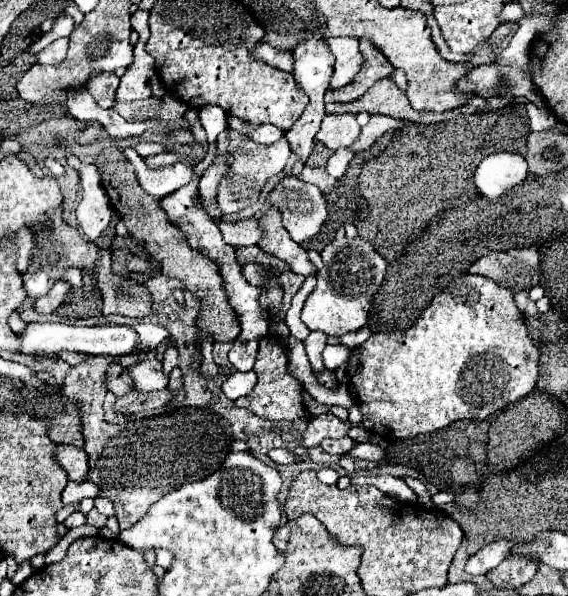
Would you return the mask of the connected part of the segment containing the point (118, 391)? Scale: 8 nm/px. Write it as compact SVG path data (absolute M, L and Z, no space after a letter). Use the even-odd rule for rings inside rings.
M118 363L113 364L110 369L108 369L108 373L106 375L106 387L108 387L108 391L112 391L116 397L122 397L122 395L126 395L128 391L130 391L130 379L122 373L122 365L118 365Z

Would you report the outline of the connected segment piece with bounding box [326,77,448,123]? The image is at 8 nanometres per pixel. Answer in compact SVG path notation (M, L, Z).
M384 77L382 81L376 81L360 99L352 103L328 103L326 113L360 113L366 111L370 115L390 115L396 119L406 121L422 121L422 123L438 123L446 121L448 113L434 113L434 111L414 111L406 93L390 79Z

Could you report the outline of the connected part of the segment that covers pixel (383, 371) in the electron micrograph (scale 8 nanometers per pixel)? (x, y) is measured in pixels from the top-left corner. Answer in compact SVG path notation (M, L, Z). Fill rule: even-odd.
M462 273L458 277L454 277L440 293L434 295L434 299L430 301L430 305L418 315L418 319L414 321L412 327L400 331L382 331L382 333L372 333L368 337L368 341L364 341L360 345L360 357L358 357L358 369L354 371L354 375L350 377L350 383L356 389L356 403L362 411L362 427L368 429L370 433L378 435L378 437L396 437L396 439L406 439L406 437L414 437L418 433L430 433L436 429L442 429L458 419L486 419L488 415L492 415L498 409L504 409L506 405L516 403L518 399L526 397L538 379L538 349L532 345L528 331L526 331L526 321L524 315L518 311L516 303L514 303L514 295L496 285L492 279L486 279L482 275L470 275L470 273Z

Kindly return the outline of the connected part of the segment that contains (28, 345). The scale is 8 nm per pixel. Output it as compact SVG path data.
M28 323L24 335L20 335L22 339L22 351L28 355L56 355L66 349L66 351L80 351L80 353L88 353L88 355L110 355L110 357L118 357L118 355L128 355L134 353L134 347L138 345L138 333L130 327L130 325L94 325L94 327L74 327L74 325L62 325L62 323Z

